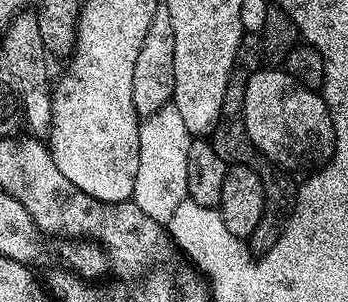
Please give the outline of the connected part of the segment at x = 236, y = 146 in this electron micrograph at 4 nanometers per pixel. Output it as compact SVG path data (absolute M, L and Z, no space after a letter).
M243 36L241 43L238 44L234 64L234 70L232 70L228 79L228 87L224 91L222 114L218 116L218 122L215 123L208 140L210 146L216 151L216 155L220 155L220 159L224 159L227 163L243 165L252 171L256 171L256 175L264 187L266 212L262 214L260 223L256 223L256 231L252 231L252 235L248 238L248 248L251 254L264 255L272 247L276 247L276 243L280 239L284 228L283 215L289 214L290 210L294 208L296 185L295 182L290 182L290 177L286 174L289 172L285 168L275 165L273 161L269 161L255 147L252 139L248 139L248 131L244 127L242 112L244 111L244 91L246 90L246 84L248 83L250 74L263 64L262 43L257 36Z

